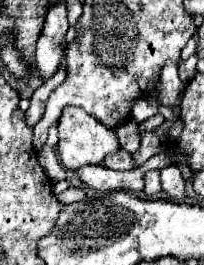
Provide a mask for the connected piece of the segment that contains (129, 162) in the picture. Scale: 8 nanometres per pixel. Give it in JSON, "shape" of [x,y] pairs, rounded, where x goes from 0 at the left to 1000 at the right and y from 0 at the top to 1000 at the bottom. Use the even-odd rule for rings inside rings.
{"shape":[[[583,566],[564,574],[564,589],[525,589],[525,604],[505,604],[495,626],[544,642],[652,642],[652,589],[613,566]]]}

